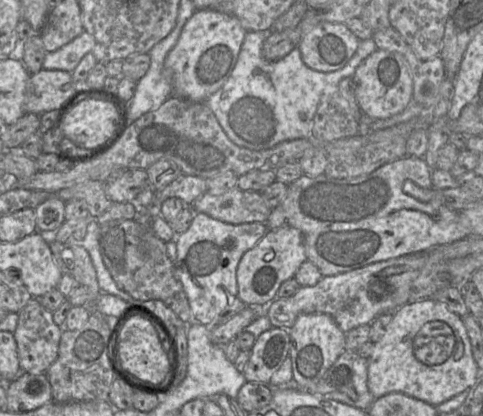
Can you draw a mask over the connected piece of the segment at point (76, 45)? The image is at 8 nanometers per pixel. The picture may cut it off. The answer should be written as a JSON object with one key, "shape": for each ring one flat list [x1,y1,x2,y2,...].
{"shape":[[83,31,73,40,55,51,47,52,42,64,46,70,62,70,71,73,81,59,95,46,95,38]]}

